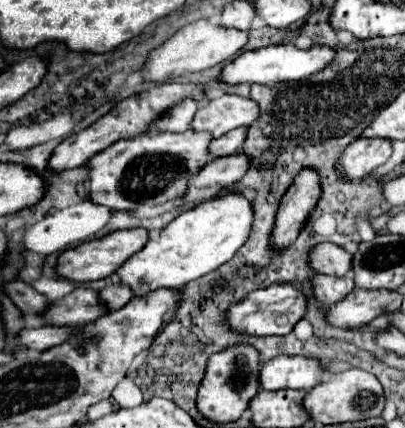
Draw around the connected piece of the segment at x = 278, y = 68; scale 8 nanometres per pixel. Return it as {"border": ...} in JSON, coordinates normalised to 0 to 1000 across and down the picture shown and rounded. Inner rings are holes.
{"border":[[[721,100],[706,105],[667,105],[667,110],[647,110],[632,119],[602,119],[593,124],[578,143],[553,152],[553,166],[543,175],[548,189],[578,199],[578,194],[667,194],[667,189],[746,189],[785,166],[795,166],[805,152],[815,152],[825,143],[825,114],[815,114],[810,105],[775,105],[765,114],[736,114]]]}

